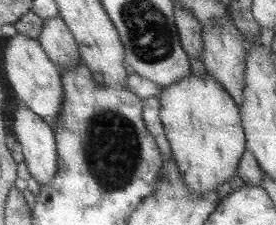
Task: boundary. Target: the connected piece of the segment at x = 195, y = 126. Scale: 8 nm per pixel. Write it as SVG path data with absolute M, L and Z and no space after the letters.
M187 74L178 82L163 87L160 97L161 120L170 142L170 151L174 163L181 172L186 187L194 192L194 195L200 196L202 193L208 193L208 191L216 191L219 185L237 175L238 161L242 157L245 146L238 106L233 101L232 95L209 74L205 74L204 77Z

